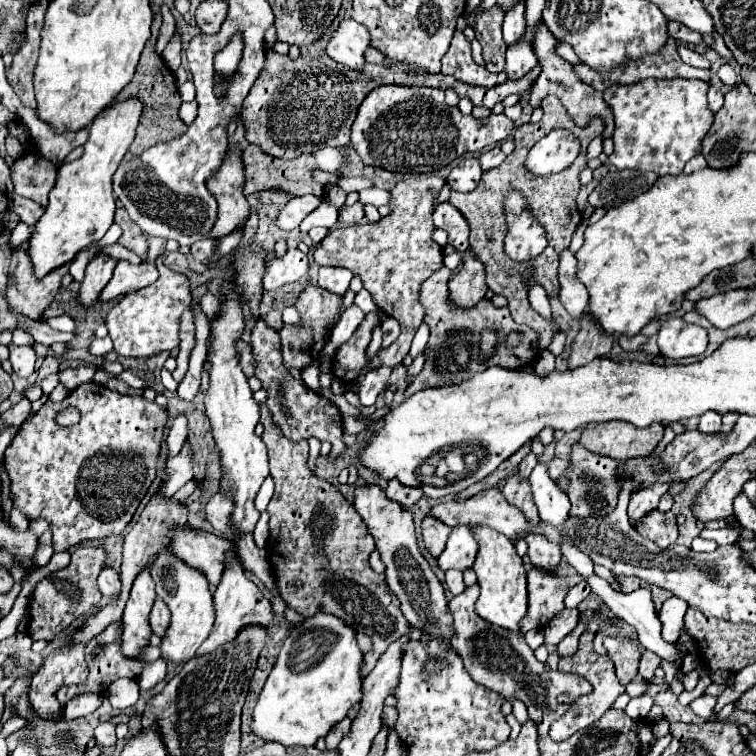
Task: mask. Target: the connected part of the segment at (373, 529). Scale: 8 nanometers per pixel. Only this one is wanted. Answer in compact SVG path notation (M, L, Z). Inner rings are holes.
M355 485L353 505L361 513L363 521L369 527L369 533L375 539L377 551L381 553L383 563L387 565L385 577L389 589L401 601L401 611L411 627L417 627L423 635L435 641L443 641L443 645L451 645L453 639L453 615L449 615L449 601L445 597L441 581L431 571L429 561L423 557L415 537L415 521L413 513L395 501L389 501L385 491L379 485Z

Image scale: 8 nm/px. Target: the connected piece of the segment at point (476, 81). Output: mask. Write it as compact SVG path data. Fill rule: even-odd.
M457 31L453 35L451 47L443 57L443 67L441 73L453 75L455 79L469 83L469 85L479 85L479 87L491 88L493 85L505 83L509 77L507 73L489 73L485 65L477 65L471 57L471 43L463 35L463 31Z

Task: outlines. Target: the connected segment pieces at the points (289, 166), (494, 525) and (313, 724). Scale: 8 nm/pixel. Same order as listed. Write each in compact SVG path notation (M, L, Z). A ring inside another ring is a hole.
M311 155L295 159L263 157L263 165L245 165L245 193L261 189L283 189L293 195L313 193L323 195L323 187L311 179L311 169L317 167Z
M487 489L487 491L481 491L465 501L457 501L457 499L451 499L451 501L445 501L445 503L437 503L433 509L431 509L431 515L441 519L445 525L489 525L491 529L497 529L499 533L507 535L509 539L517 539L523 531L533 531L533 533L543 533L545 537L549 537L551 541L559 543L559 531L561 529L555 529L551 525L545 525L545 523L539 523L535 527L529 527L525 517L521 515L519 509L515 509L513 505L509 505L503 497L503 493L499 489Z
M315 613L301 625L293 625L253 709L253 733L265 741L279 741L283 745L315 745L319 737L325 737L329 729L339 723L355 703L361 701L361 667L363 651L357 645L357 633L339 617Z

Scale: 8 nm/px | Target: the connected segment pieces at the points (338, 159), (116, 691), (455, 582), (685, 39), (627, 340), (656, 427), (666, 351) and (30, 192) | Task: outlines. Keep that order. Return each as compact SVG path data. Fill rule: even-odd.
M325 147L325 149L319 149L313 153L313 157L317 159L317 165L323 169L323 171L329 171L329 173L335 173L341 163L347 161L347 151L343 149L331 149L331 147Z
M117 679L111 687L107 688L106 695L114 709L124 710L137 702L140 689L135 679Z
M457 569L445 571L445 583L447 583L447 587L449 587L449 591L451 591L453 595L457 595L457 593L461 593L461 591L465 589L463 575L461 575L461 571L457 571Z
M669 21L669 33L675 41L681 41L681 43L701 43L703 41L703 35L697 33L697 31L691 31L689 27L677 23L677 21Z
M621 335L619 339L619 345L625 349L625 351L639 351L639 347L645 343L645 337L643 335L633 335L633 337L625 337Z
M625 421L591 423L583 429L579 443L597 455L605 455L625 463L633 457L647 457L663 437L663 425L653 423L639 429Z
M665 317L659 331L659 351L667 359L697 357L707 349L707 331L699 325L689 325L683 319Z
M27 151L11 165L13 193L33 199L41 207L47 205L47 195L55 185L57 167L49 159L41 157L39 151Z

